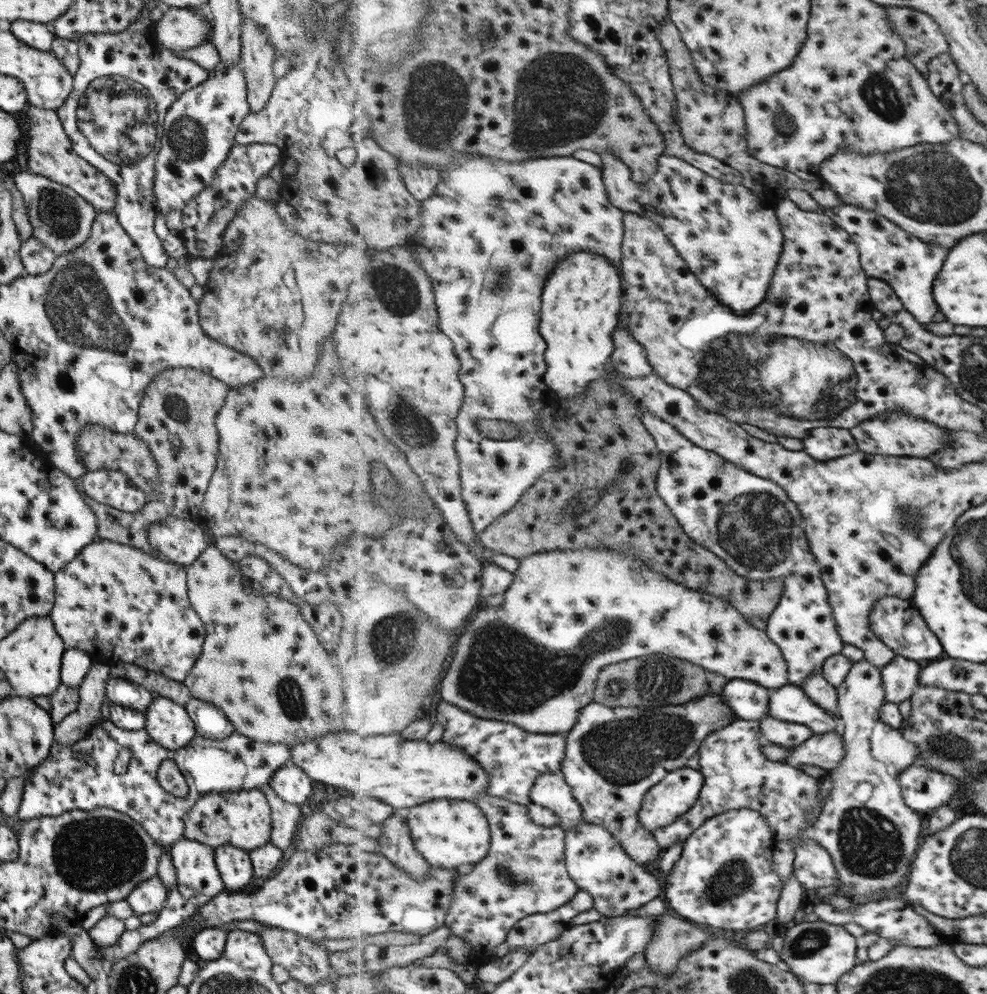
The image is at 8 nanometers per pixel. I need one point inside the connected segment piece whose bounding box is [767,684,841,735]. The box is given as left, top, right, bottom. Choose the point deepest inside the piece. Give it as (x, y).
(790, 703)

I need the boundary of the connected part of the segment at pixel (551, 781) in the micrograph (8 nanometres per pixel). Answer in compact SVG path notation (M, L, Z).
M562 770L539 775L530 797L533 803L554 810L562 818L561 827L566 830L585 821L581 803L575 798Z

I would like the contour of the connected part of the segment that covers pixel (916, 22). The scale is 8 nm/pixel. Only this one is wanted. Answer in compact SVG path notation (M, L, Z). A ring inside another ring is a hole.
M886 6L895 33L907 42L906 52L910 61L927 76L930 62L950 50L950 42L940 24L930 14L907 7Z

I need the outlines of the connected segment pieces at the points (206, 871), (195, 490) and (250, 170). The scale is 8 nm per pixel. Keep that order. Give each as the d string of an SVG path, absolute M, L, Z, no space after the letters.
M182 837L170 845L169 852L167 853L169 853L172 865L175 869L175 882L178 888L184 892L183 899L175 900L173 894L171 894L171 900L167 898L166 903L157 913L157 917L153 922L141 925L137 930L125 930L125 932L119 936L119 940L117 940L113 946L109 946L109 948L96 948L96 944L94 943L93 949L95 949L95 955L97 955L97 959L103 962L106 967L111 967L111 964L131 955L131 952L135 952L145 940L157 938L157 936L163 932L177 927L182 920L186 920L186 918L192 916L194 912L198 911L200 906L203 906L216 896L216 894L224 890L224 884L214 863L212 847Z
M189 367L167 369L154 376L153 380L144 388L142 399L139 401L137 422L134 424L133 434L143 440L144 443L147 443L147 450L151 453L153 462L155 462L155 468L157 468L157 485L146 496L147 501L141 510L121 513L120 511L115 512L107 505L99 504L92 498L87 497L80 490L80 484L77 481L75 487L79 489L79 495L81 495L86 505L95 515L95 523L97 523L95 539L109 540L138 548L144 553L151 553L170 562L168 558L164 558L164 556L154 552L147 544L147 528L149 528L150 524L161 522L167 516L190 520L199 511L203 494L211 479L211 472L215 469L215 460L218 452L218 436L214 420L217 411L224 403L224 398L229 388L224 382L209 376L207 373Z
M233 144L225 160L216 168L209 187L198 192L180 209L183 227L180 234L189 258L216 256L222 246L225 227L238 213L243 201L253 196L256 182L266 178L269 170L277 164L279 149L272 144Z

